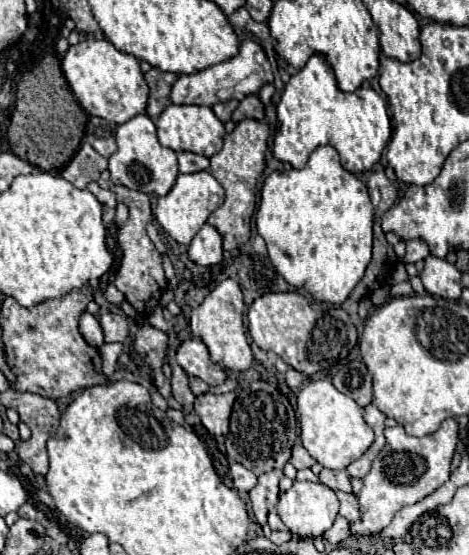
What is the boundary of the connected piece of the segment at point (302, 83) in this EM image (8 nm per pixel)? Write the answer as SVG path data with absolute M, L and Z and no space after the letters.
M313 55L307 65L289 79L277 105L277 119L279 129L273 139L273 157L291 163L295 169L305 167L317 147L331 145L341 155L343 169L349 173L365 173L379 161L391 137L387 101L367 85L355 93L343 93L323 55Z

